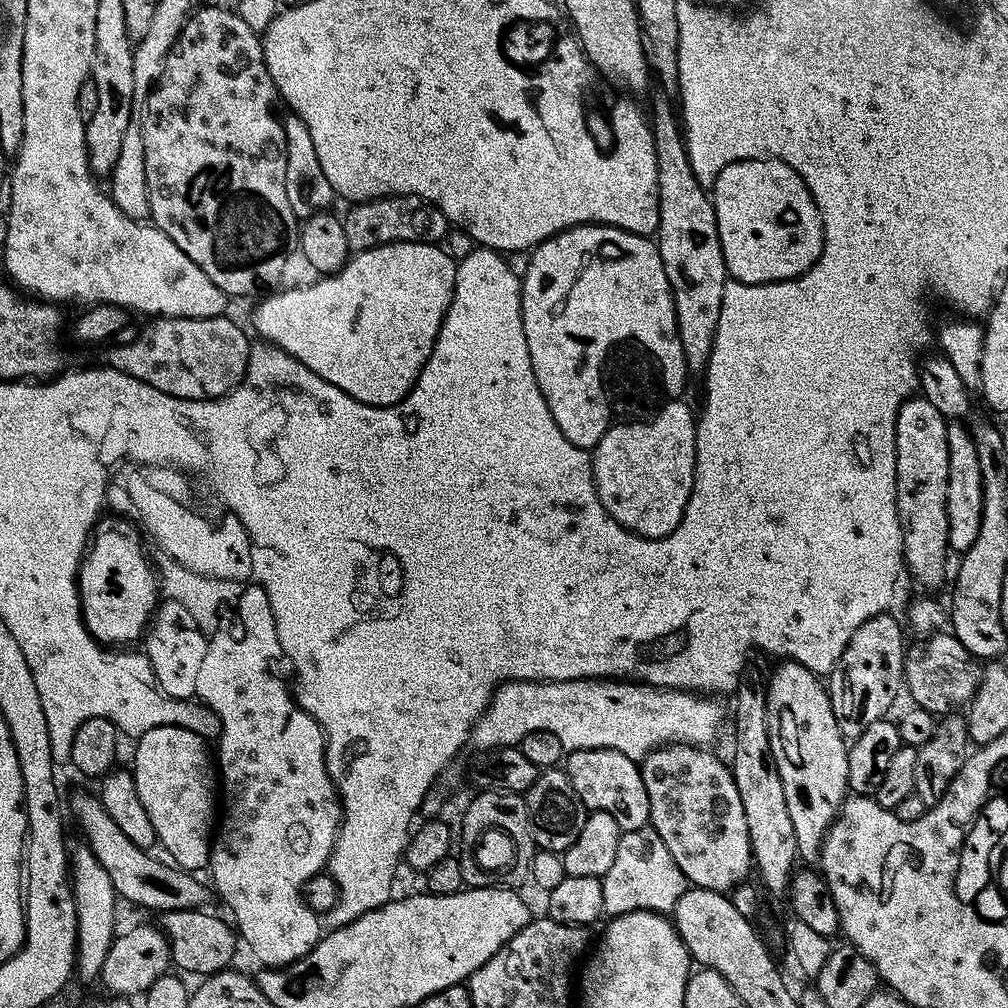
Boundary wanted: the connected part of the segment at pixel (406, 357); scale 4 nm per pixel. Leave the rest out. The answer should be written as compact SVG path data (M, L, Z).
M401 242L398 244L380 244L376 248L371 248L365 252L355 253L342 265L337 272L321 275L316 278L313 284L300 284L297 288L288 288L285 292L276 292L273 296L268 296L252 312L252 324L256 327L256 332L260 335L261 341L275 344L276 347L284 349L302 366L314 370L318 378L338 386L350 398L354 398L363 404L373 404L379 408L391 408L393 404L399 404L402 400L407 400L408 393L416 385L417 378L420 377L421 370L426 366L426 362L432 353L434 342L440 333L440 323L444 321L444 315L448 309L448 304L452 300L452 287L456 281L457 261L451 260L446 253L440 249L441 245L436 242Z

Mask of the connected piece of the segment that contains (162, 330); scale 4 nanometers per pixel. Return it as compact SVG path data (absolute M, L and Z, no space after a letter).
M231 315L214 318L178 318L157 316L147 321L145 328L137 331L134 342L126 346L115 346L117 372L130 374L183 400L219 400L235 391L243 383L248 369L250 343L248 336L231 320Z

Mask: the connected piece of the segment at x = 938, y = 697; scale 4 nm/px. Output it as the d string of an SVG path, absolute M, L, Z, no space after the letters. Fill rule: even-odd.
M937 631L929 635L923 644L924 649L904 666L903 687L912 695L911 703L933 714L955 713L963 709L976 694L982 675L981 665L951 631Z

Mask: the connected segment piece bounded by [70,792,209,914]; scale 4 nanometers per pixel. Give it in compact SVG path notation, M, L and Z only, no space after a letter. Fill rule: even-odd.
M78 792L70 798L70 810L78 822L84 836L84 842L94 854L102 868L111 878L117 895L137 904L140 908L153 908L156 914L165 912L181 912L187 908L203 909L208 900L209 889L193 873L187 870L177 870L171 863L163 864L155 860L152 854L139 848L130 841L115 825L110 814L106 813L99 797L86 792Z

